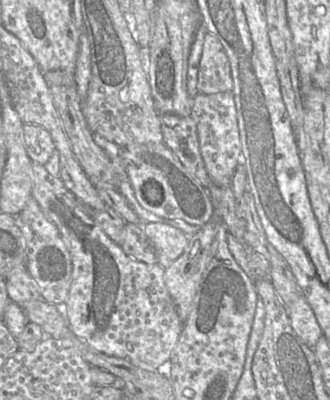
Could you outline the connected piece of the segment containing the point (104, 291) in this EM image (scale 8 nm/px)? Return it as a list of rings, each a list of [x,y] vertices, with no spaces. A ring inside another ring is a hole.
[[[32,163],[32,196],[45,216],[58,228],[66,243],[73,264],[69,295],[61,307],[69,330],[93,349],[106,355],[130,360],[132,363],[153,370],[165,370],[182,333],[180,320],[173,300],[164,282],[164,269],[137,261],[124,253],[112,241],[95,219],[95,210],[85,208],[82,201],[71,192],[60,176],[50,174],[44,165]]]

